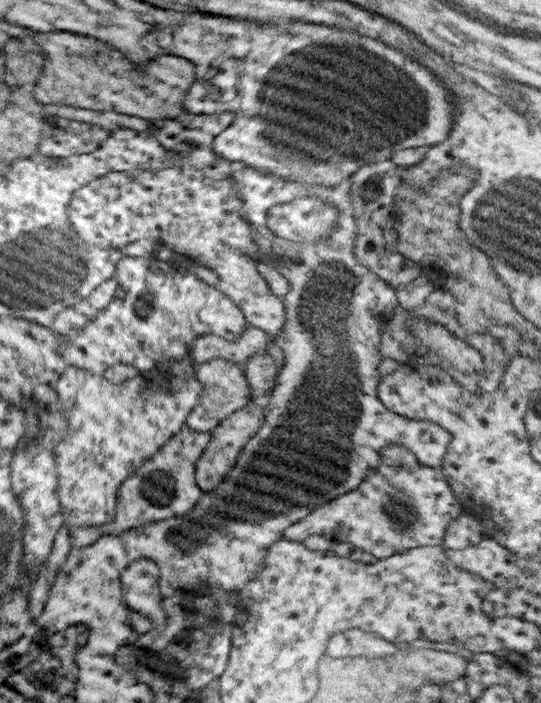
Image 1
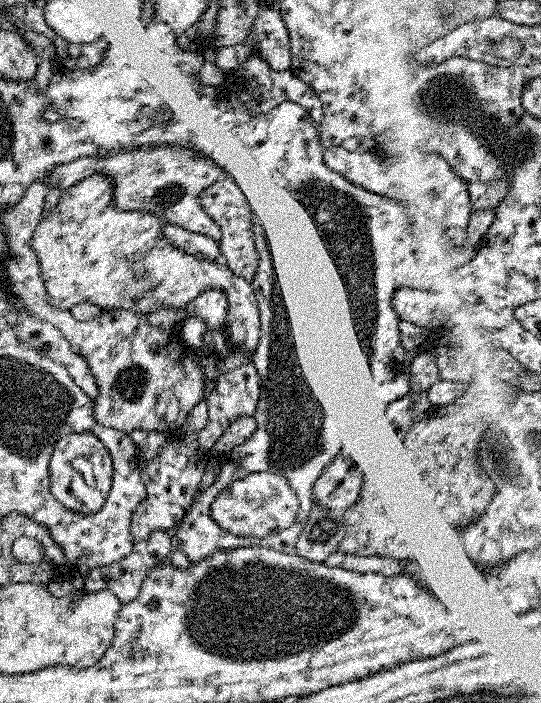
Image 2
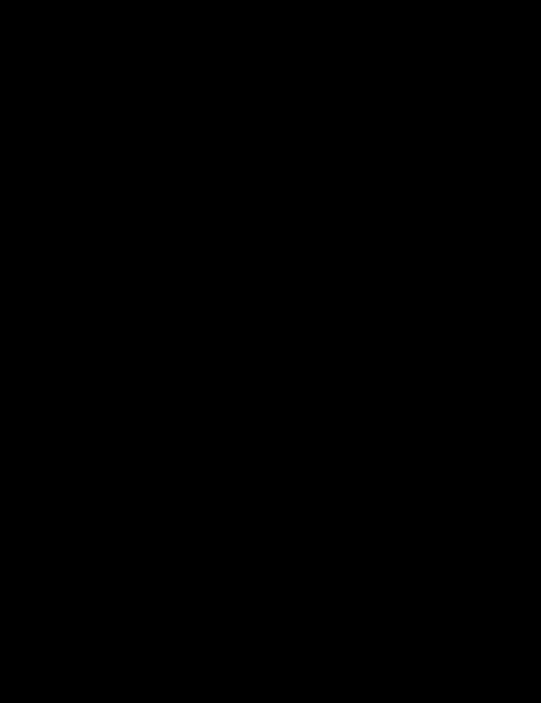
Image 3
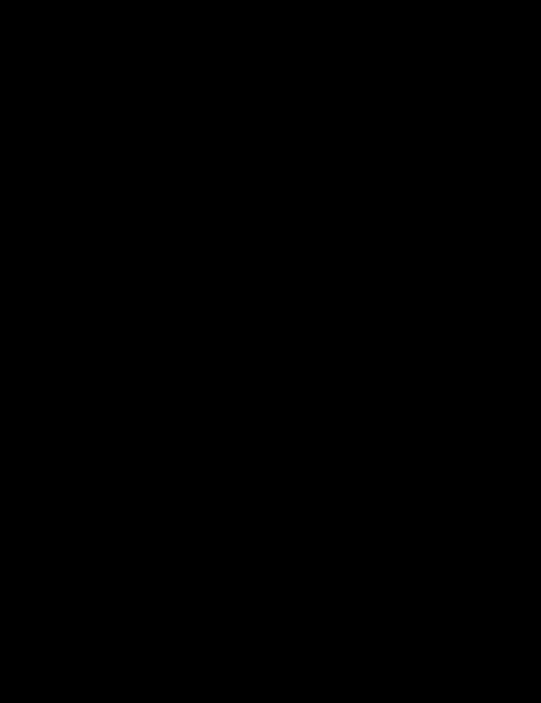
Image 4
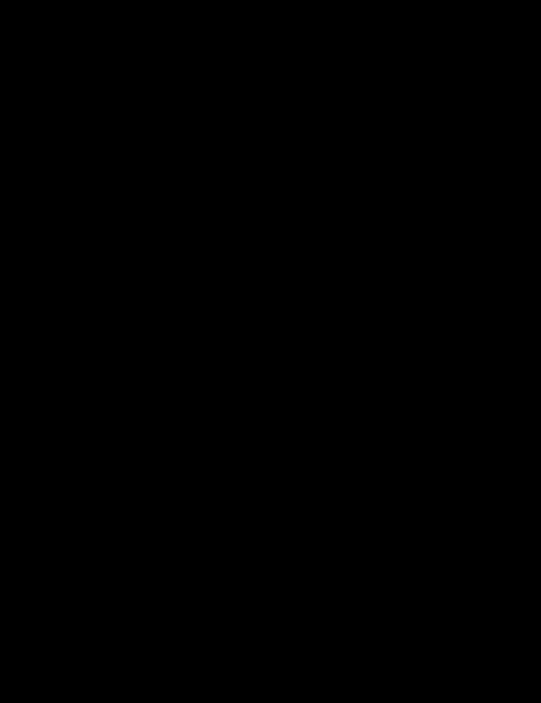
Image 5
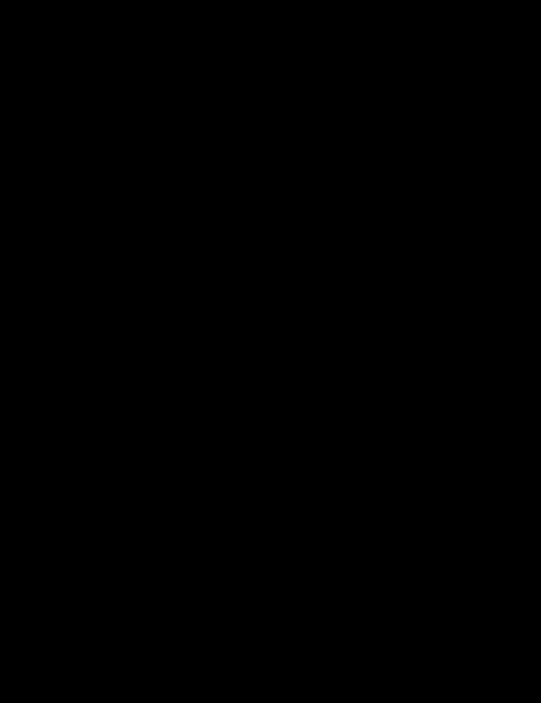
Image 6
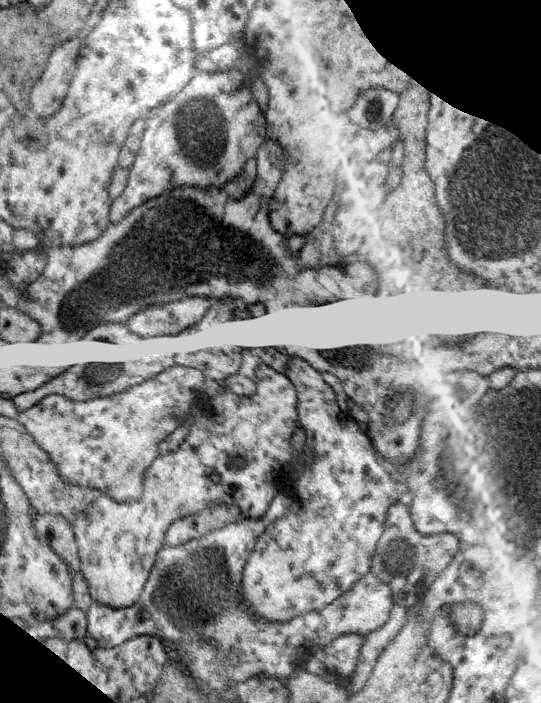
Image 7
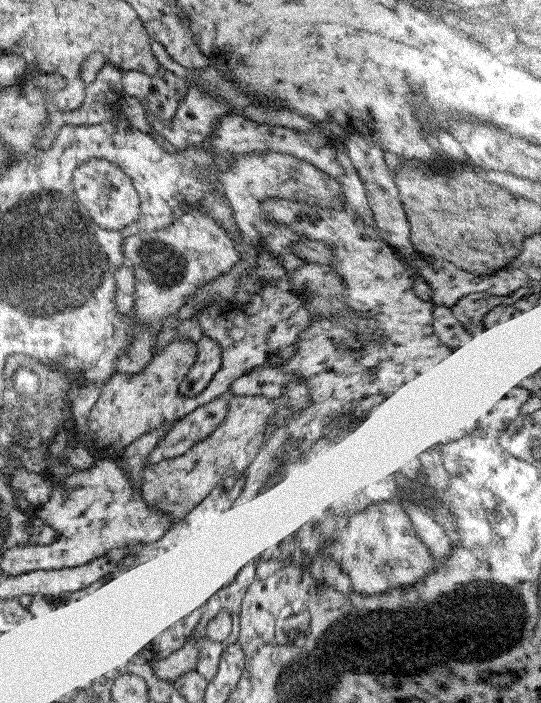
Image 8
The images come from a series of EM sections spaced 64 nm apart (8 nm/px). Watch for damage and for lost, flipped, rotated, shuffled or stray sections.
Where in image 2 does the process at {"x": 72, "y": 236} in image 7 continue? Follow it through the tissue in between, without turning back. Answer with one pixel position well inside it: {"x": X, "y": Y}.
{"x": 370, "y": 76}

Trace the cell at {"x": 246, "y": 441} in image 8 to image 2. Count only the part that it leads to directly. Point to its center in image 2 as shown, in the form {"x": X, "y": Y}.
{"x": 228, "y": 204}

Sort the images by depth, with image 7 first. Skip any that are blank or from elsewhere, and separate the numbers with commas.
7, 1, 2, 8

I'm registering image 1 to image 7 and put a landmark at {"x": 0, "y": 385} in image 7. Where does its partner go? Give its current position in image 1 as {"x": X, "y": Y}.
{"x": 83, "y": 571}

